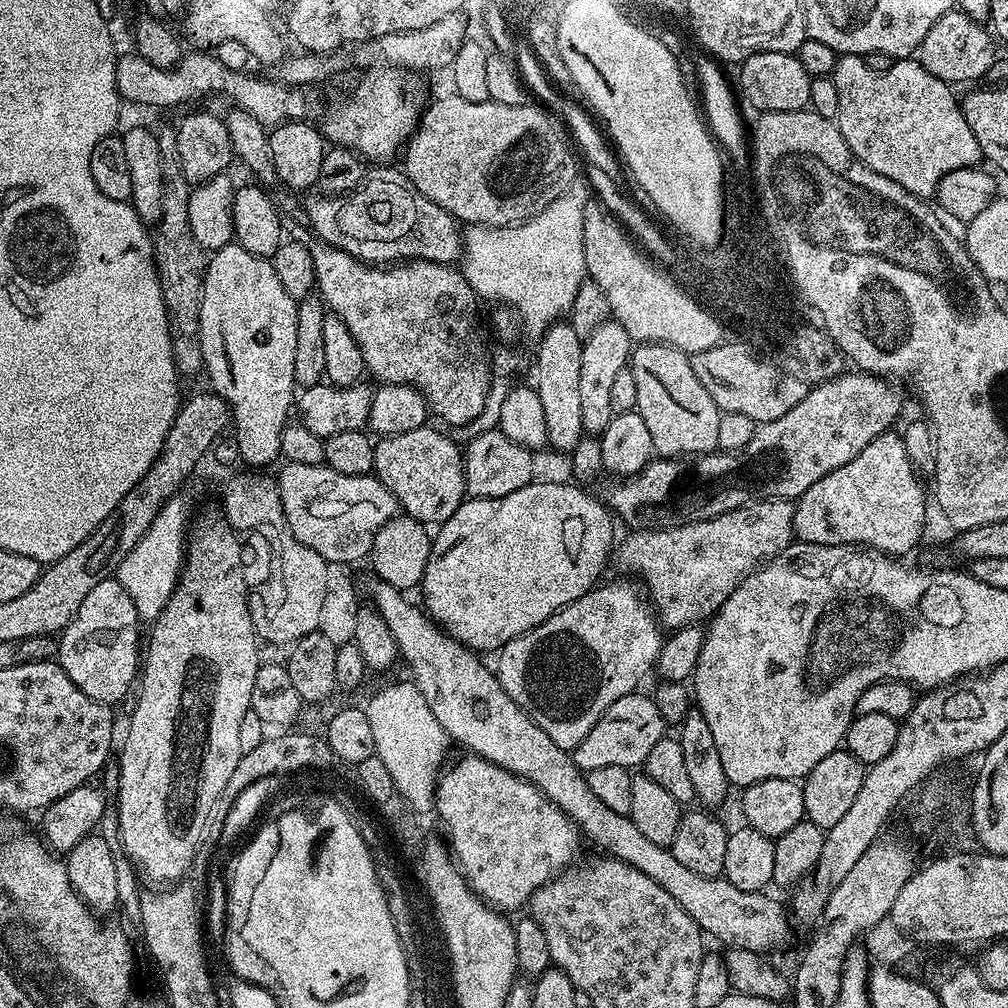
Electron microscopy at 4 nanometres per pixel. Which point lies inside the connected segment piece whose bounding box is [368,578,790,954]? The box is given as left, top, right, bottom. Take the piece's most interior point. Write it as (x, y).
(467, 698)

